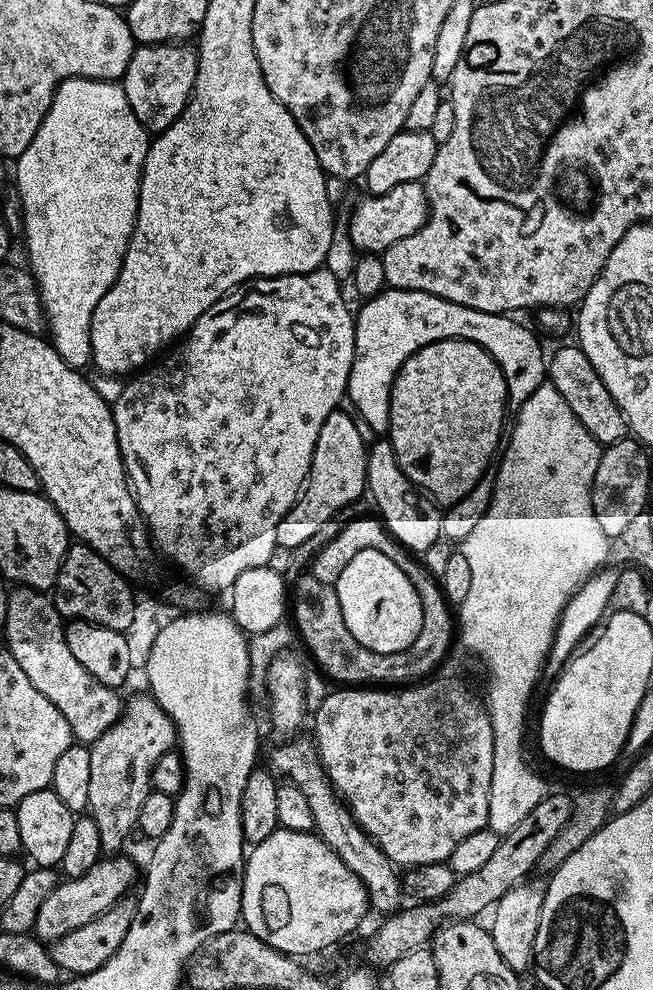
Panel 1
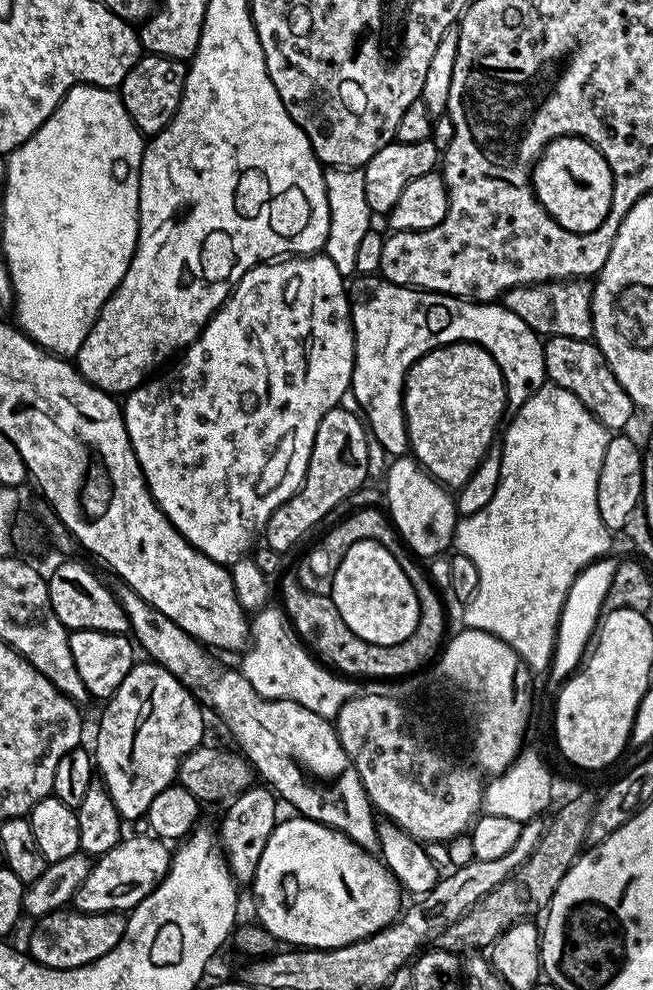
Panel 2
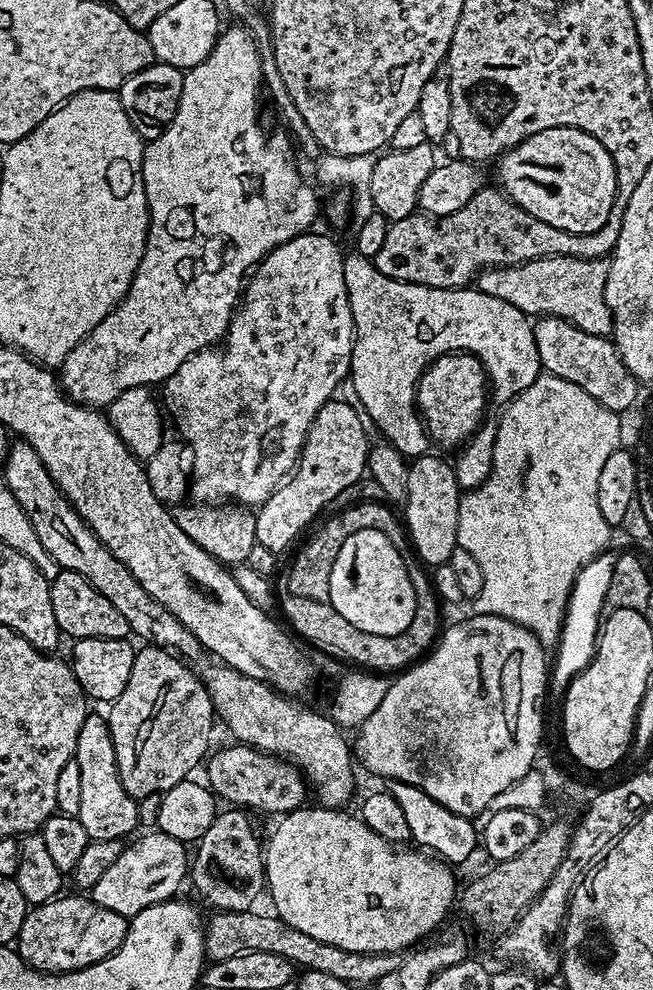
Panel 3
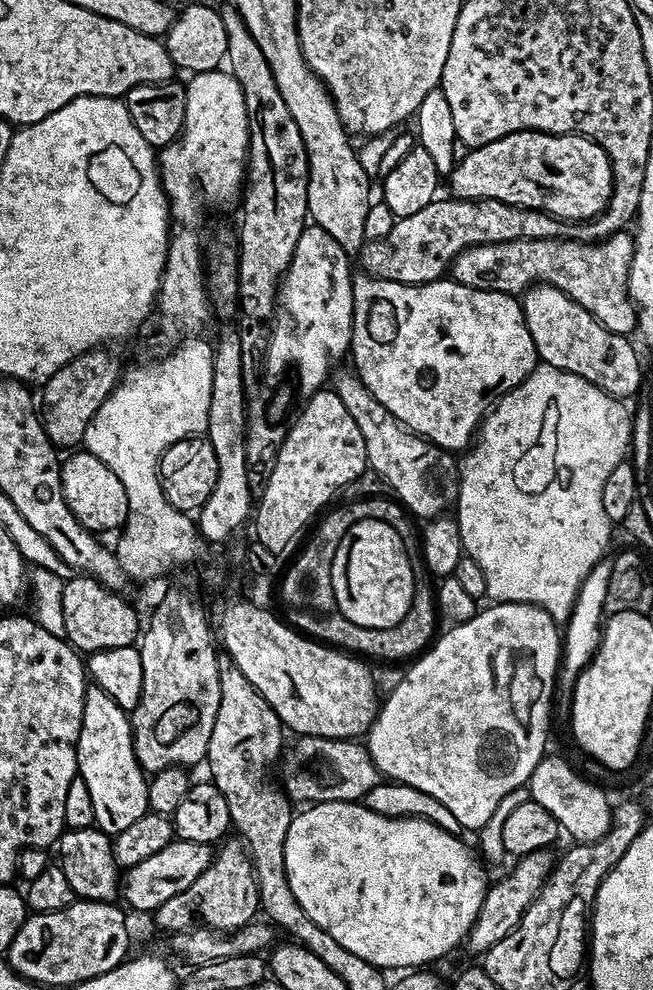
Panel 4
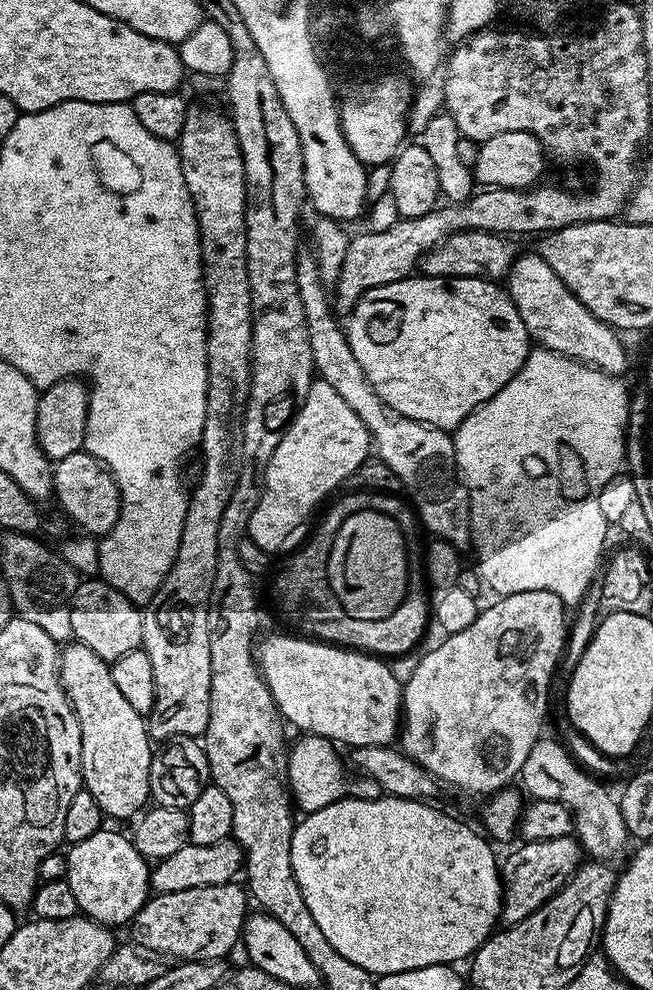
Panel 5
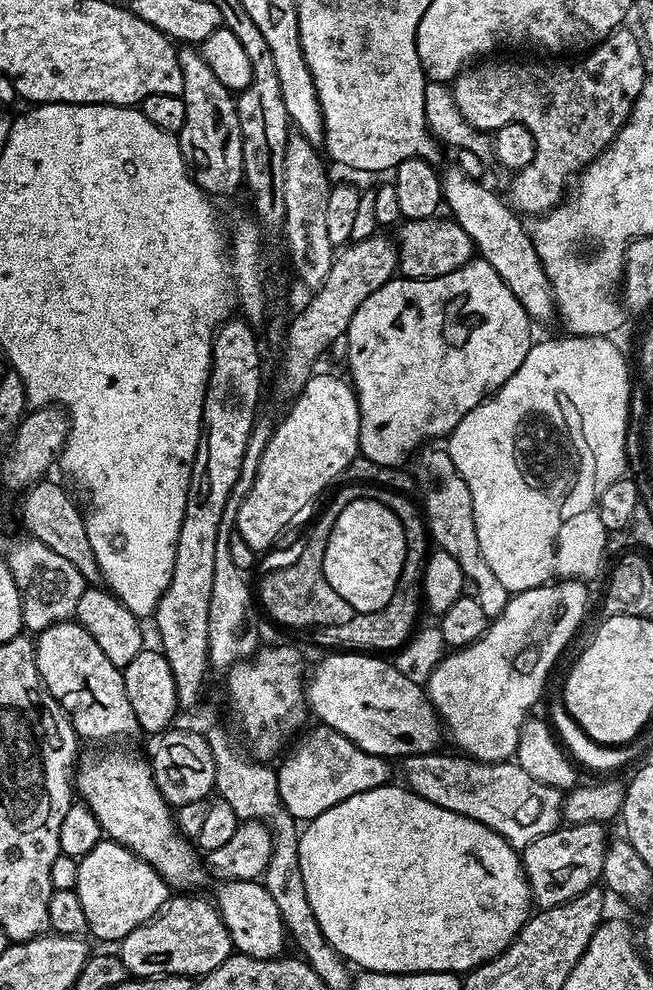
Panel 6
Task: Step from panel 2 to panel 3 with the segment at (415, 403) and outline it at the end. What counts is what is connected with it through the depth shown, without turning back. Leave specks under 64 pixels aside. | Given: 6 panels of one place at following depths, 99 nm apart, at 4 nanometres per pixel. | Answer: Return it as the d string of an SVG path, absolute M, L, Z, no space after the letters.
M458 352L446 356L440 356L420 376L420 382L416 386L416 406L425 429L433 441L436 440L444 448L459 449L467 444L470 437L480 429L480 422L486 415L486 409L490 404L490 385L488 373L485 372L482 362L477 356L469 352Z

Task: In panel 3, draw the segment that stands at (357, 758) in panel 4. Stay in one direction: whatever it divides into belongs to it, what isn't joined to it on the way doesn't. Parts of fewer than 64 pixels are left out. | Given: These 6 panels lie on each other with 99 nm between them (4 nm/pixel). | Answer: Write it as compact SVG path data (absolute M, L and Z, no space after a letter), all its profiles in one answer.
M232 742L229 745L229 748L220 748L217 752L215 749L206 760L206 783L221 801L228 800L224 802L244 810L261 808L264 812L276 812L275 814L287 814L296 808L305 807L305 777L288 760L260 752L247 744Z

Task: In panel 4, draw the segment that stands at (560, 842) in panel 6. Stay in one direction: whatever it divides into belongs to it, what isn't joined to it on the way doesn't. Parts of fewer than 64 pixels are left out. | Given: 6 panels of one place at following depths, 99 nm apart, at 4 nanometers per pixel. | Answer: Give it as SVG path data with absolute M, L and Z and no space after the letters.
M543 848L519 857L513 863L516 865L497 884L495 881L489 887L488 891L484 893L482 910L478 910L476 921L468 931L466 947L468 946L470 951L477 952L477 954L488 952L490 946L494 946L494 942L506 938L506 934L510 934L510 930L514 930L514 926L518 926L522 914L530 907L532 899L540 893L542 886L548 881L548 876L552 873L554 867L552 854L549 849Z

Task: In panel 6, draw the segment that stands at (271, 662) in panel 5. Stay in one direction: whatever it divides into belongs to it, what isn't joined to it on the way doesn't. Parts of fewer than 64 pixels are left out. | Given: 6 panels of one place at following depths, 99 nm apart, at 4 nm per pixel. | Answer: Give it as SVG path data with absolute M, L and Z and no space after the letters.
M336 650L325 656L328 657L313 670L312 677L307 677L305 689L307 705L321 723L338 730L356 746L375 756L403 758L423 752L435 752L441 747L442 721L428 701L427 691L421 685L410 682L406 674L398 671L395 663L388 661L387 664L384 661L387 659L379 655L355 650Z

